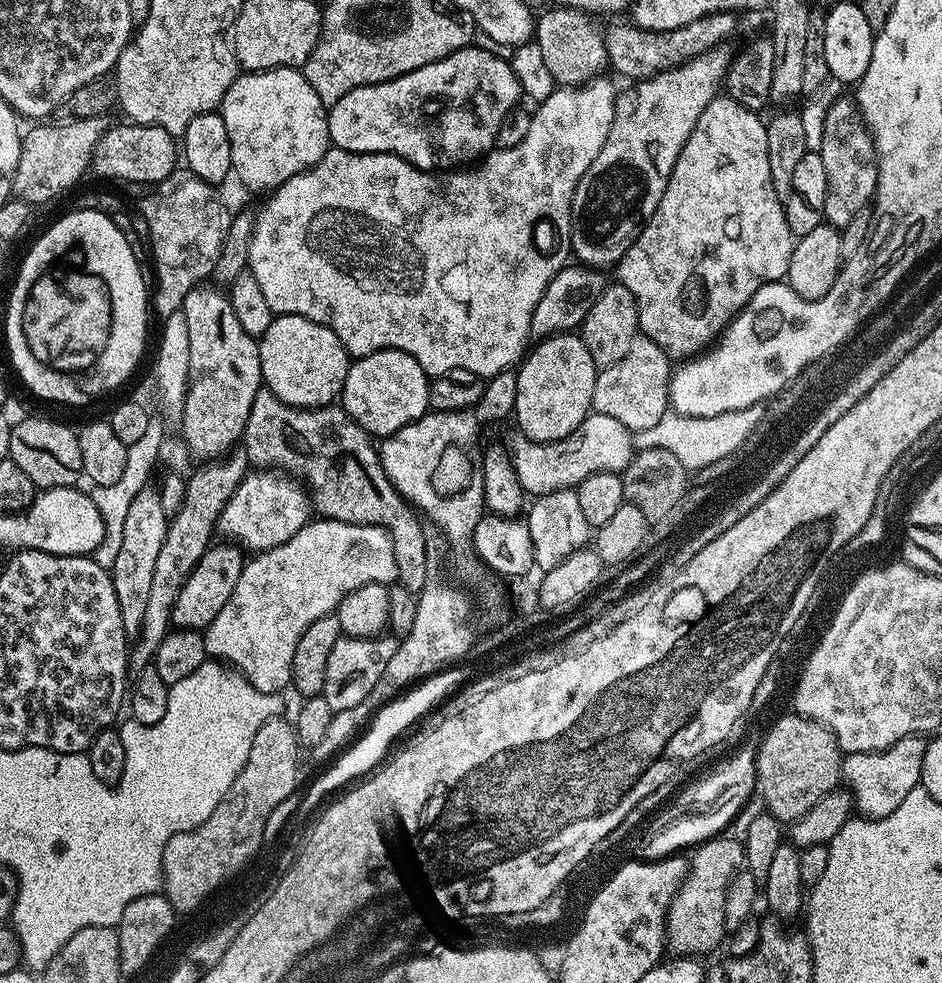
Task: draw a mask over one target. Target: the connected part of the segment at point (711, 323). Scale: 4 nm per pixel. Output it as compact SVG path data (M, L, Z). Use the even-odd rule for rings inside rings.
M726 94L717 95L708 103L678 154L654 214L615 265L615 279L634 294L639 331L669 358L697 355L717 339L721 329L763 284L785 279L788 252L780 237L782 228L777 213L776 216L772 213L772 204L768 201L768 130L765 121L756 116L759 115L753 109L734 102Z

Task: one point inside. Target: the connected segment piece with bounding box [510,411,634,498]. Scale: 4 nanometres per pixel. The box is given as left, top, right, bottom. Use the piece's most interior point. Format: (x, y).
(601, 444)

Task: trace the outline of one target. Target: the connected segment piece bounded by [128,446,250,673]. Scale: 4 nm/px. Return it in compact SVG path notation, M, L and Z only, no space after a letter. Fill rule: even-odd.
M237 446L219 458L199 465L200 469L187 477L185 497L182 506L171 517L166 534L166 542L162 542L162 551L158 554L158 562L154 566L154 578L150 585L150 599L146 602L146 615L142 618L139 636L135 637L130 648L128 667L133 673L141 672L146 665L153 663L158 646L168 637L173 627L172 607L178 602L178 594L186 582L186 578L194 570L196 563L204 557L212 541L212 532L217 531L220 515L230 502L234 490L244 481L250 471L248 456L243 447Z

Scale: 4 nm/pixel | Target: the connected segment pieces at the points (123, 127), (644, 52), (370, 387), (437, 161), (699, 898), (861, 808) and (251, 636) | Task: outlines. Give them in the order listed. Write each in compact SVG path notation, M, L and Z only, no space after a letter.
M113 123L102 134L92 155L91 167L108 180L157 186L178 168L178 140L166 130L149 124Z
M711 12L709 16L698 18L698 22L686 22L686 26L678 26L678 30L642 30L630 22L616 24L604 32L604 46L608 55L608 64L616 72L629 76L629 81L645 80L659 72L677 68L690 58L702 54L706 50L731 41L736 32L735 12Z
M387 348L353 359L348 365L342 393L342 407L357 426L373 438L392 436L408 423L420 419L428 407L430 377L410 354Z
M476 47L463 48L393 80L350 90L328 108L329 141L347 152L392 152L425 170L456 170L479 161L495 145L502 118L521 103L522 93L511 63Z
M713 838L705 840L690 856L688 877L680 883L674 902L668 911L666 944L672 948L677 957L691 956L704 958L707 952L723 945L726 940L724 919L726 913L727 890L733 876L745 867L744 845L739 839L722 840Z
M923 735L907 736L881 752L850 752L843 757L842 780L861 817L881 820L902 806L906 794L919 785L925 743Z
M313 519L282 546L257 552L245 563L230 602L203 633L204 651L245 676L259 692L280 694L291 685L294 649L310 622L333 615L342 598L358 586L391 585L399 578L392 536L386 529Z

